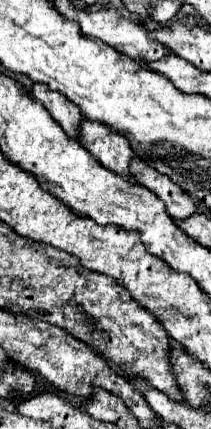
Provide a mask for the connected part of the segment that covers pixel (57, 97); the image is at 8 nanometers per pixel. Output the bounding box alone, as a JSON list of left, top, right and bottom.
[32,83,82,139]

